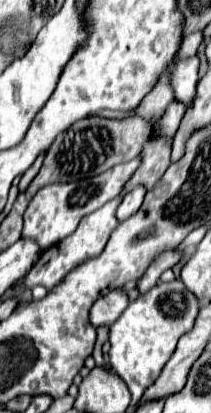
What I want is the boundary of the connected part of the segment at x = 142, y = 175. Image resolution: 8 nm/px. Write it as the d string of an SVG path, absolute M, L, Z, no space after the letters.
M150 139L144 145L144 149L140 153L142 165L132 175L132 179L128 181L124 193L128 193L130 189L134 189L140 183L146 189L152 189L158 183L158 179L162 177L162 173L170 165L170 145L172 145L172 141L166 141L166 139Z

